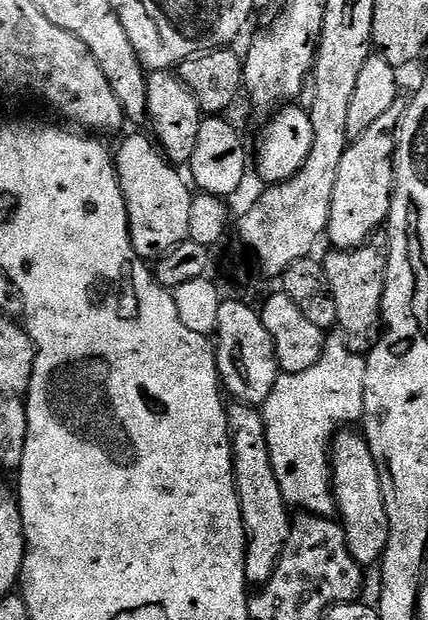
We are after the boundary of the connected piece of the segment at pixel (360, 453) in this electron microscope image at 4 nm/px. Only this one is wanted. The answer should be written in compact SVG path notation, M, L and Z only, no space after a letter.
M345 428L332 440L330 461L332 463L332 494L336 497L338 521L344 527L346 544L350 548L350 556L361 568L375 567L379 563L386 548L386 540L390 536L390 520L386 520L386 504L382 500L382 480L378 476L378 464L374 464L374 456L368 447L363 433L355 429Z

